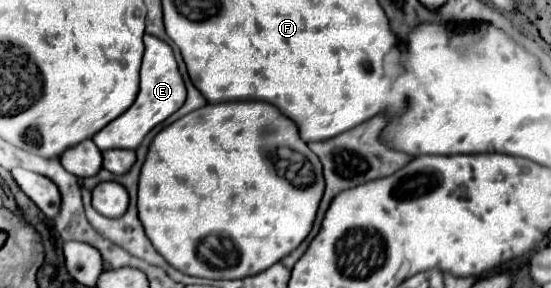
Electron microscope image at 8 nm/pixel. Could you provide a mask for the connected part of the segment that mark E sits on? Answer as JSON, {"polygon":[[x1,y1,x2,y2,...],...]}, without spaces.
{"polygon":[[144,35,144,47,146,47,146,51,144,51,142,67,140,67,140,93,126,113,122,113,114,121,110,121,102,131,98,131,94,135,94,143,98,145,100,151,114,149,114,147,118,147,118,149,138,147,142,143,142,139,146,137,146,133,152,127,156,127,158,123,162,123,164,119,168,119,174,111,178,111,186,99,184,81,178,73,178,65,172,55,172,49,154,35]]}

